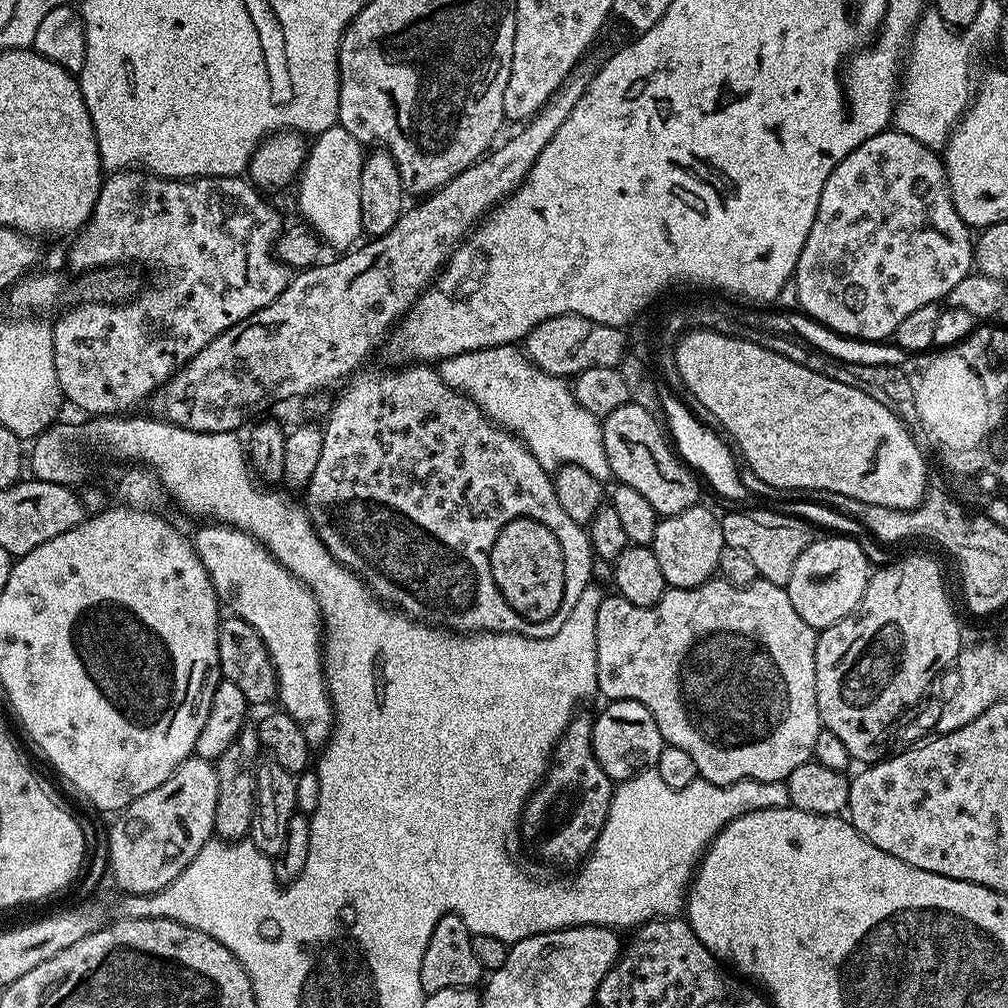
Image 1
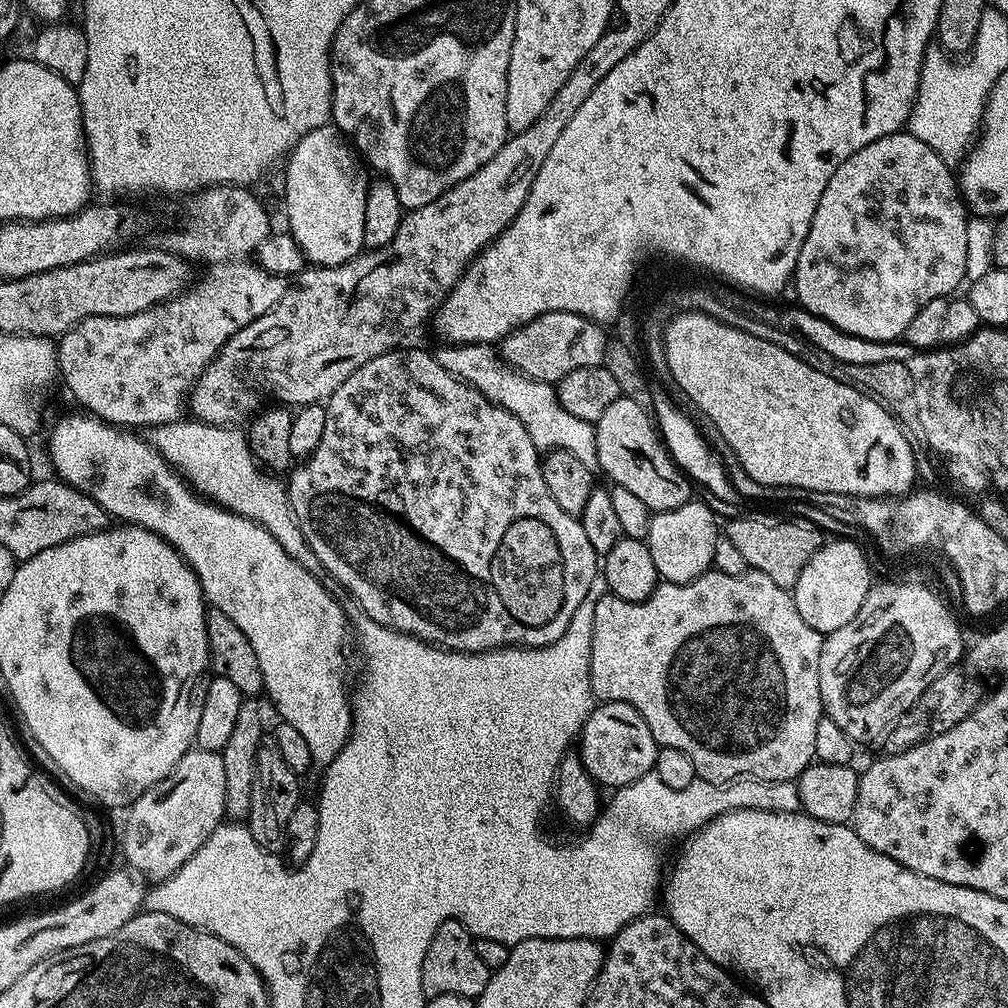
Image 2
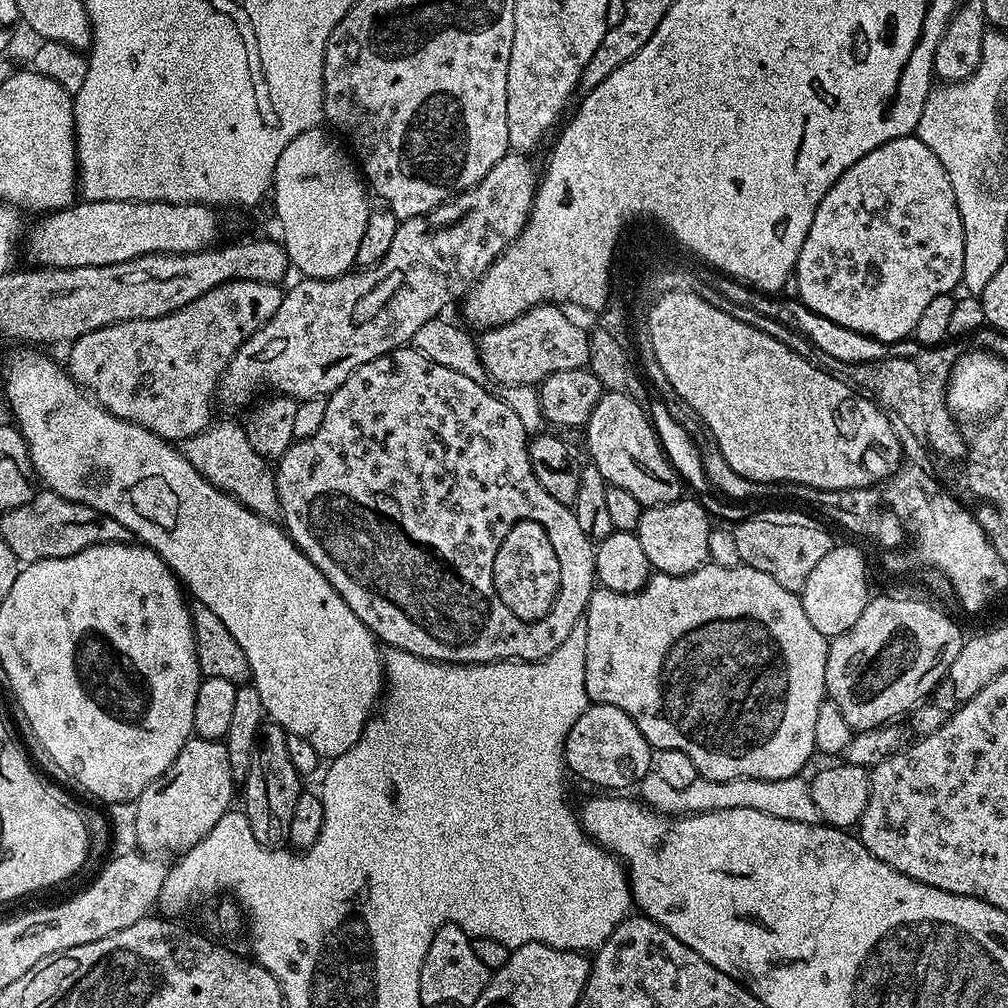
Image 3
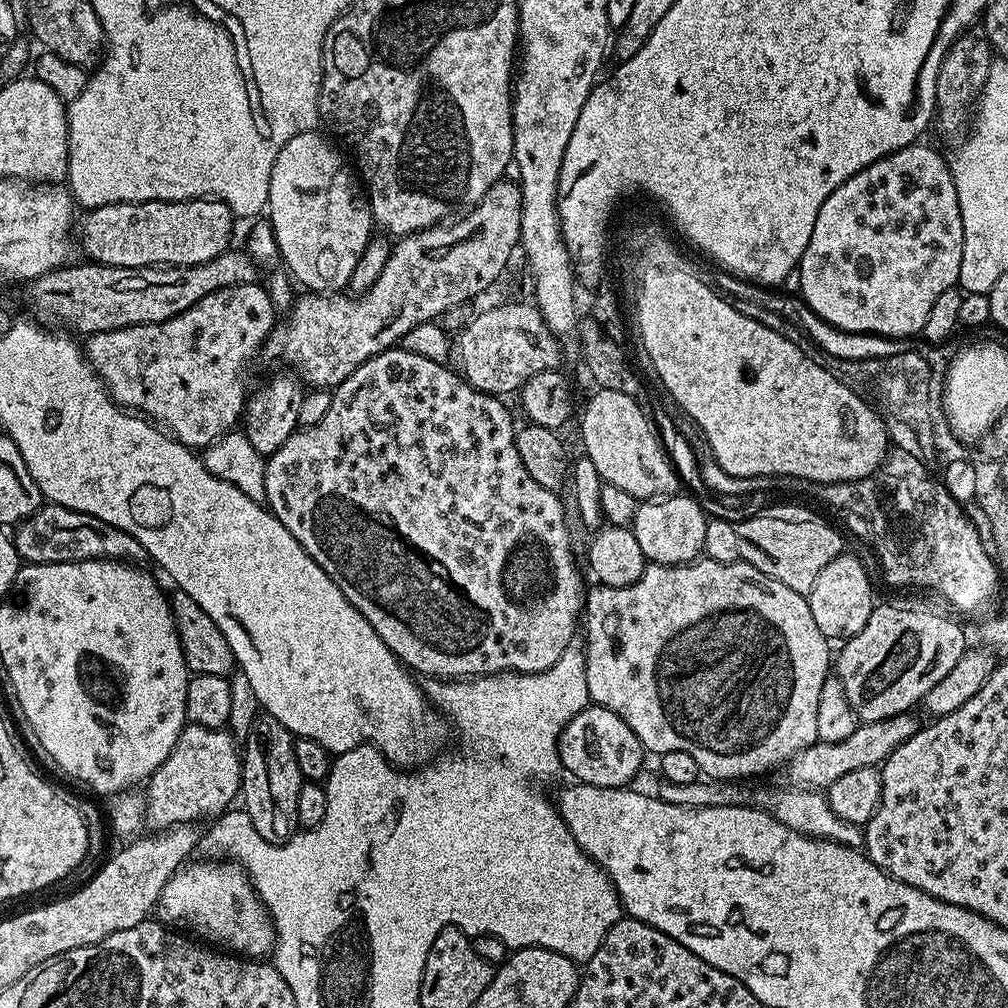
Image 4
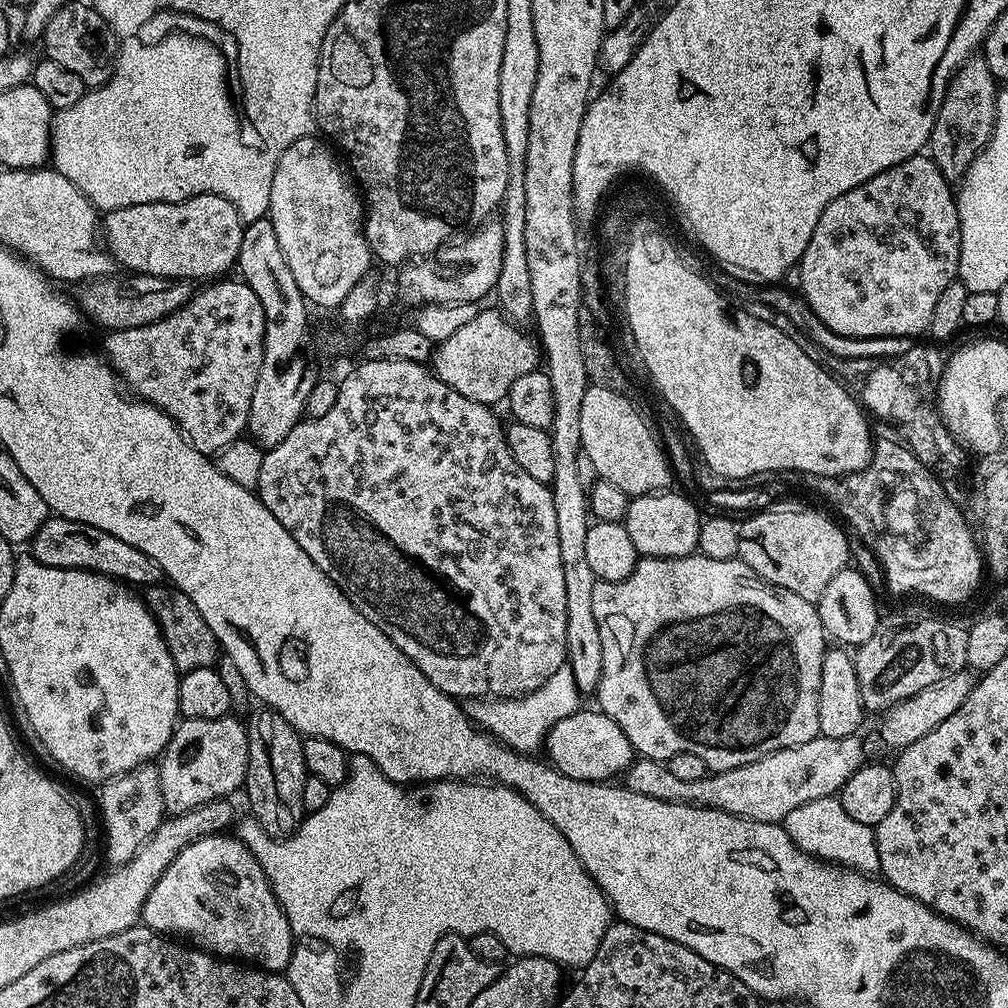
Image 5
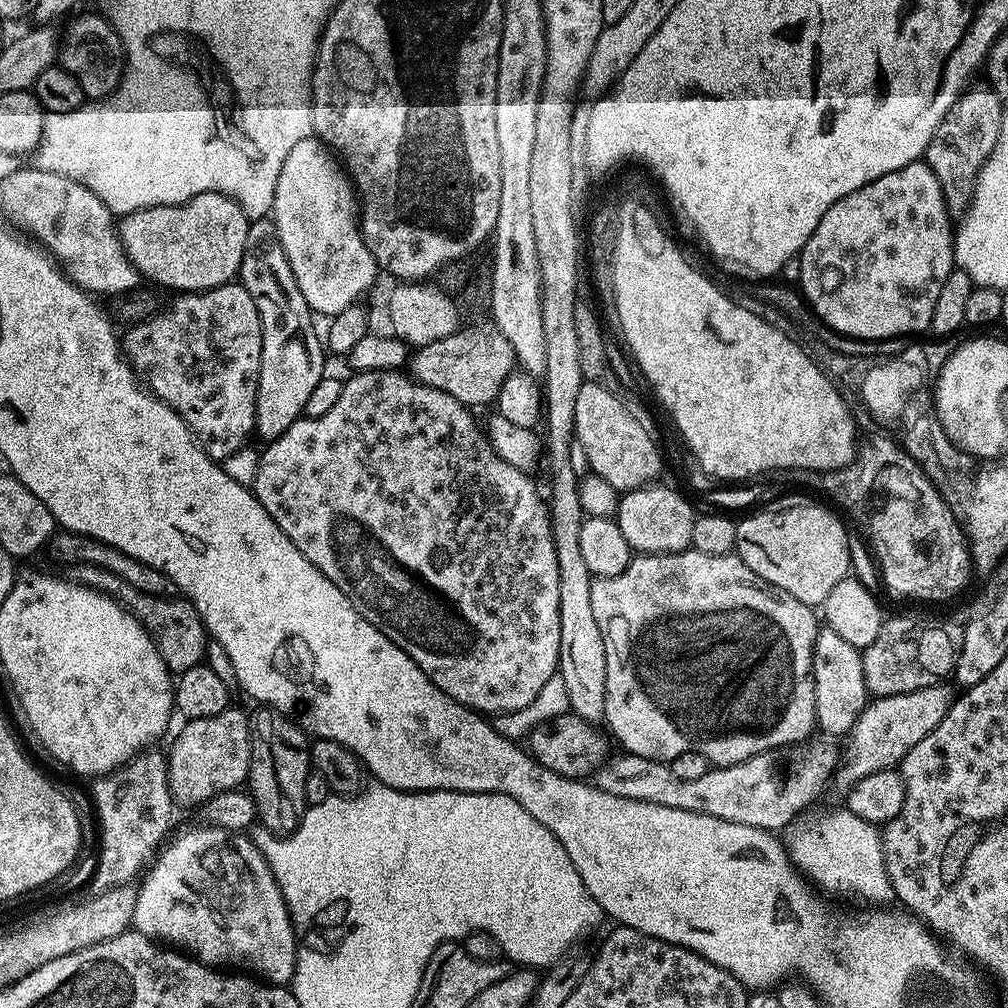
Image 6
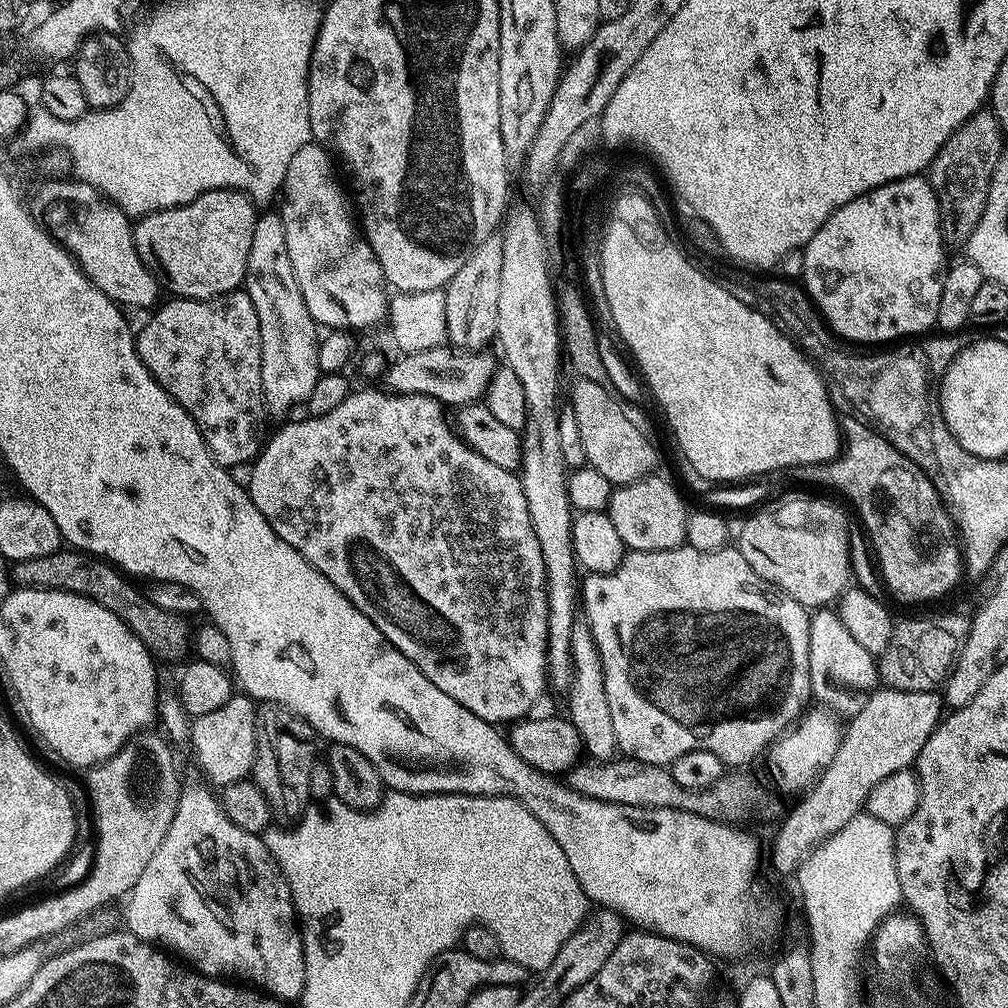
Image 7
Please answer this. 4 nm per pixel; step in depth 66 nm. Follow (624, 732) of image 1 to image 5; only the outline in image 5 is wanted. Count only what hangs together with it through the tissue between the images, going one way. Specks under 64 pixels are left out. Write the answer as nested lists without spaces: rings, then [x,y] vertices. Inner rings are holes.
[[[578,710],[570,714],[570,718],[562,718],[562,722],[550,729],[542,745],[543,751],[548,751],[547,763],[557,772],[575,780],[611,781],[632,765],[634,753],[630,746],[630,738],[622,734],[618,722],[614,722],[606,713],[599,710],[584,711]]]

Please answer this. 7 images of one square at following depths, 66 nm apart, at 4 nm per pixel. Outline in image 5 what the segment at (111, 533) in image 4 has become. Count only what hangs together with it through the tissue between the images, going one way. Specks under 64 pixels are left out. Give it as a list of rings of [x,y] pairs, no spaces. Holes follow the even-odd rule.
[[[53,515],[40,527],[40,533],[30,541],[31,548],[31,555],[40,564],[51,568],[83,568],[128,586],[141,584],[141,589],[144,590],[157,587],[165,579],[158,562],[154,562],[154,558],[142,554],[128,542],[114,538],[109,532],[88,528],[85,524],[70,522],[57,515]]]

